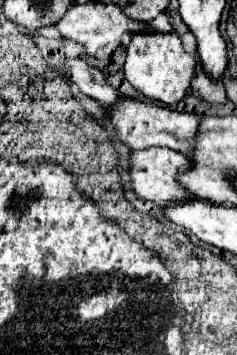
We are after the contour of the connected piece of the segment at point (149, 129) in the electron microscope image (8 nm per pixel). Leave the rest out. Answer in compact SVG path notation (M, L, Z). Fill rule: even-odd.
M132 98L118 100L118 104L114 104L112 110L108 110L108 114L110 114L110 122L116 126L122 142L134 150L160 146L160 148L176 150L176 152L184 154L186 158L194 156L194 146L196 146L194 138L196 138L198 126L200 126L200 120L194 118L194 114L176 112L170 108L146 104L146 102L132 100Z

